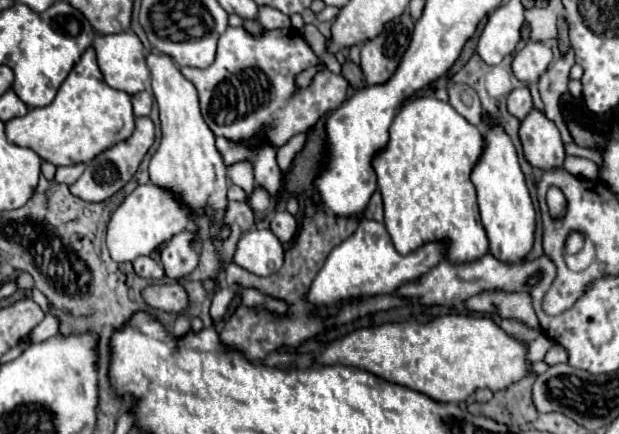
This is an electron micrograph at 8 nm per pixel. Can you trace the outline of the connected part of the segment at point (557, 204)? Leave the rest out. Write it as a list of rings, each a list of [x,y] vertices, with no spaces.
[[[550,188],[546,200],[548,200],[548,208],[550,208],[552,216],[562,216],[564,214],[566,200],[564,200],[564,194],[558,188]]]

